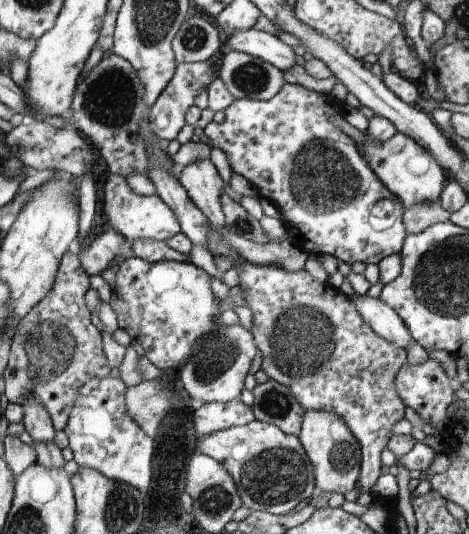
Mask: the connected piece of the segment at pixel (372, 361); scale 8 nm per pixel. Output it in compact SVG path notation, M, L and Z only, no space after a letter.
M207 221L207 250L214 257L233 257L233 267L239 267L239 285L243 289L243 297L253 317L253 338L257 349L262 352L262 371L269 379L285 385L296 401L305 411L329 411L341 417L351 431L351 435L359 441L362 450L361 473L358 490L370 493L377 479L385 471L381 461L381 453L394 435L394 427L405 419L407 408L396 395L395 377L406 361L406 350L393 345L379 337L361 315L355 311L350 298L327 282L321 283L305 269L287 271L279 265L255 265L243 259L233 247L219 235L219 231Z

